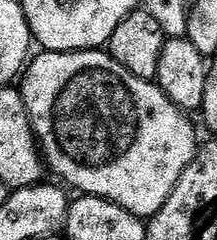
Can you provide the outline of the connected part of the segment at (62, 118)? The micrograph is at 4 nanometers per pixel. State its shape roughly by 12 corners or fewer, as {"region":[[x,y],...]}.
{"region":[[42,50],[19,95],[52,174],[157,215],[199,150],[108,50]]}

